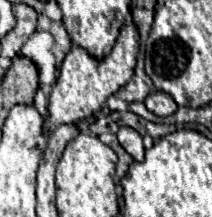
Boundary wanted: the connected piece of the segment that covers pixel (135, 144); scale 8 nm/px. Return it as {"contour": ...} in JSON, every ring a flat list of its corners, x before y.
{"contour":[[122,126,116,134,118,142,122,144,122,147,138,162,144,160,144,146,142,146,142,136,134,130,134,128,128,128,128,126]]}

